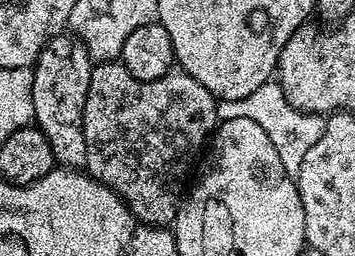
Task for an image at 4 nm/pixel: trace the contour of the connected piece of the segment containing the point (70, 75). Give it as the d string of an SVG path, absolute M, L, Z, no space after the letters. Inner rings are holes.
M73 35L54 37L42 49L32 66L33 124L48 139L52 155L59 166L81 170L86 164L84 143L84 99L88 99L88 83L92 58L84 43Z

